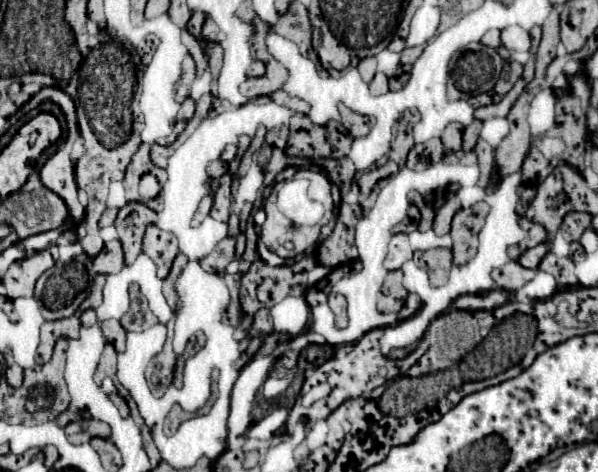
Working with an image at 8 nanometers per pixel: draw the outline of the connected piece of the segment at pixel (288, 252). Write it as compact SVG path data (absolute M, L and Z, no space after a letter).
M272 192L264 204L266 222L260 228L260 240L268 246L270 252L278 254L284 260L296 258L306 252L318 240L320 224L312 228L290 226L290 220L276 208L276 194Z

